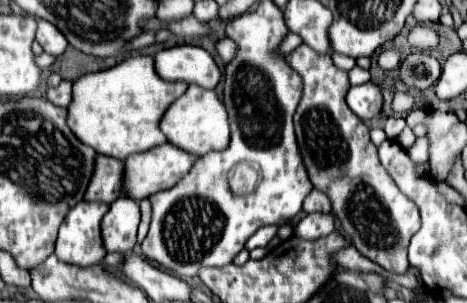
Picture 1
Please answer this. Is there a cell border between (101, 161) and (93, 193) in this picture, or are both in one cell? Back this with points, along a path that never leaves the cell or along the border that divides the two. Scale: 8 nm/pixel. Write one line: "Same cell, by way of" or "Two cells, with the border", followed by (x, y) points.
Same cell, by way of (100, 177)

